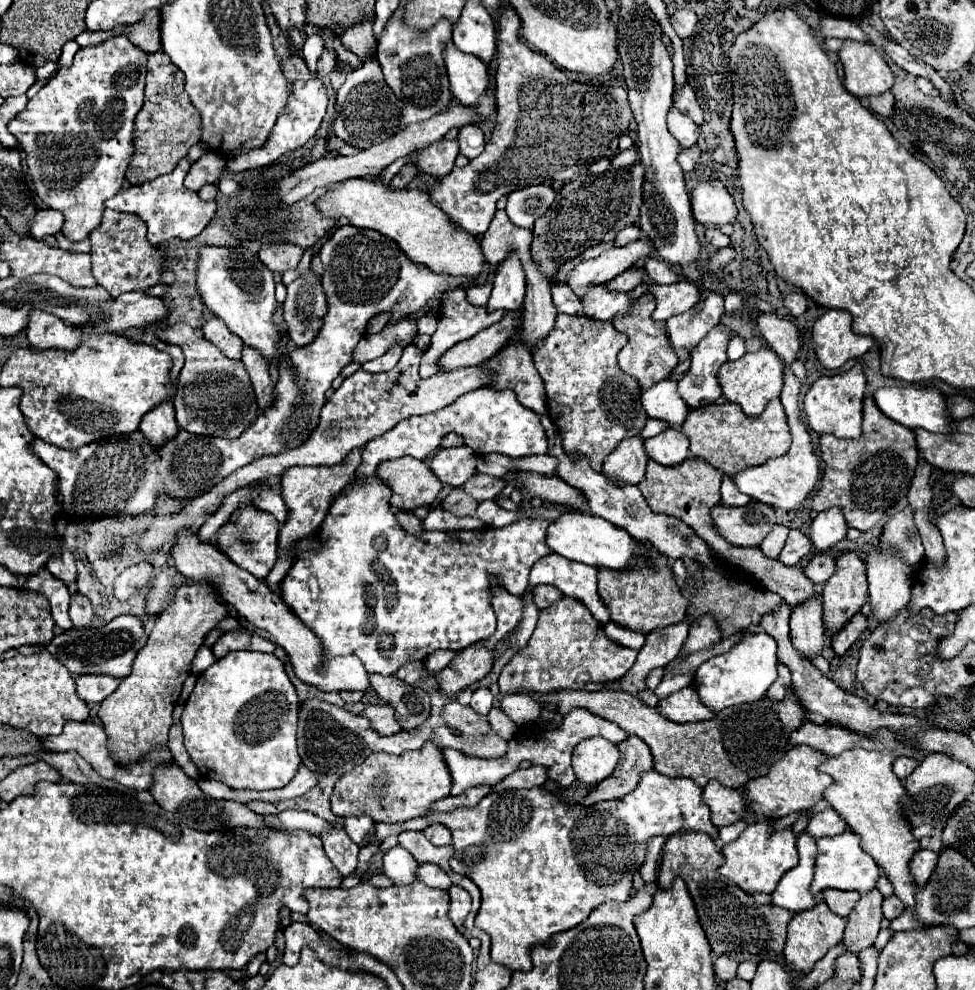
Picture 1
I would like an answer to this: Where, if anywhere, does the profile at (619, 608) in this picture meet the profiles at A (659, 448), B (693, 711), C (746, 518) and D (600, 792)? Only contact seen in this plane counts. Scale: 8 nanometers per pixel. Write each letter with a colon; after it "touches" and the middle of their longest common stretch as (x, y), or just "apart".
A: apart
B: apart
C: apart
D: apart

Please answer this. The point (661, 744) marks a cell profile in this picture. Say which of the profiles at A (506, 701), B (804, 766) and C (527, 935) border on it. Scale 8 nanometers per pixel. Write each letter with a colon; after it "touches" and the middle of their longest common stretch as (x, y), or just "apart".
A: touches (535, 698)
B: touches (769, 770)
C: touches (677, 777)

